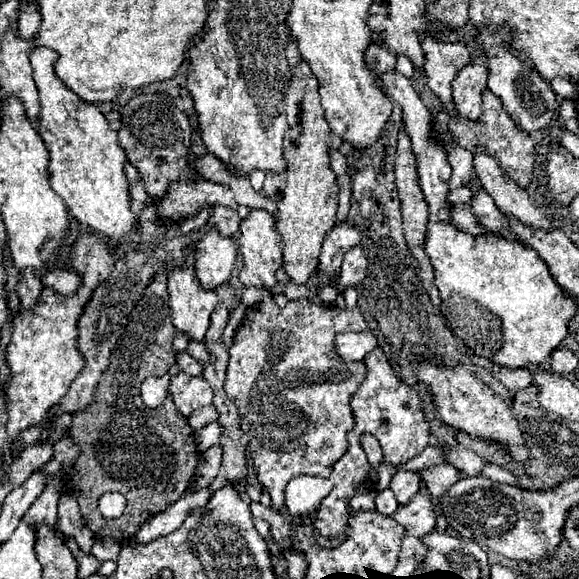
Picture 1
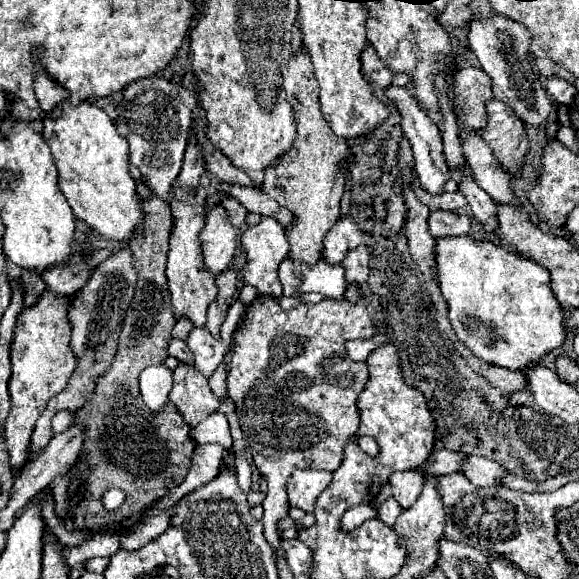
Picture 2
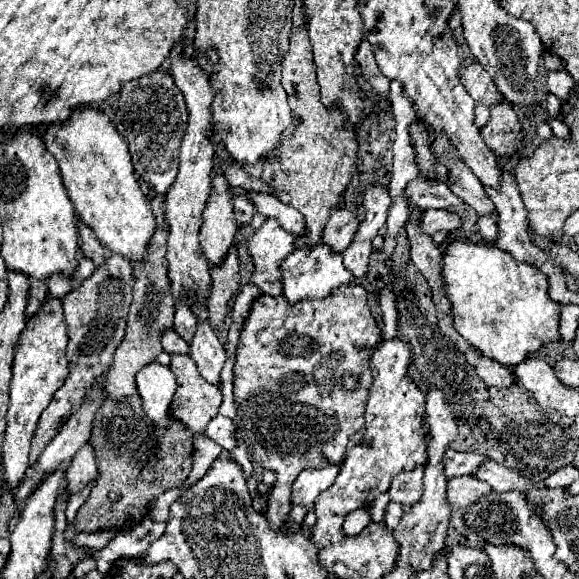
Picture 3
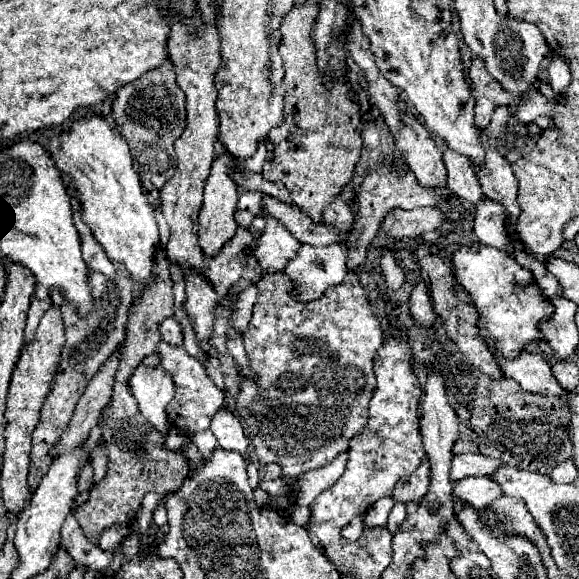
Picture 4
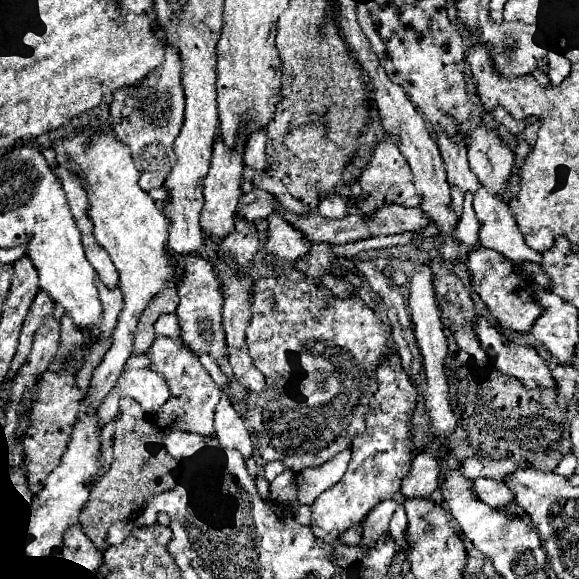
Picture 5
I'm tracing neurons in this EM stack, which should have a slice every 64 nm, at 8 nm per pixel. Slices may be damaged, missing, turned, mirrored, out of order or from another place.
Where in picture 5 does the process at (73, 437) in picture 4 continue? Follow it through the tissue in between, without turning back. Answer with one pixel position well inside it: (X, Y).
(133, 228)

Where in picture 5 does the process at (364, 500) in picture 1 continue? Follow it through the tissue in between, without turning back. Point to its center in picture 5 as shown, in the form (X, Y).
(352, 537)

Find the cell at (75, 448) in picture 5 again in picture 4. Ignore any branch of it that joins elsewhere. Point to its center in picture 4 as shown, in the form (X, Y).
(38, 536)

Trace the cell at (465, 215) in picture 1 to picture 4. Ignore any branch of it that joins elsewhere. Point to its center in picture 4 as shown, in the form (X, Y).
(400, 224)

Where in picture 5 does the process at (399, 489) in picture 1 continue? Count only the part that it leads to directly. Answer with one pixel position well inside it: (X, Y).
(423, 480)

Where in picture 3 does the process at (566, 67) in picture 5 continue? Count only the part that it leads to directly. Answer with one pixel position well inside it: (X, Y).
(560, 82)

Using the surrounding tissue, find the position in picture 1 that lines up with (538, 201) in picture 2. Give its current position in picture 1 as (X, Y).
(536, 195)

